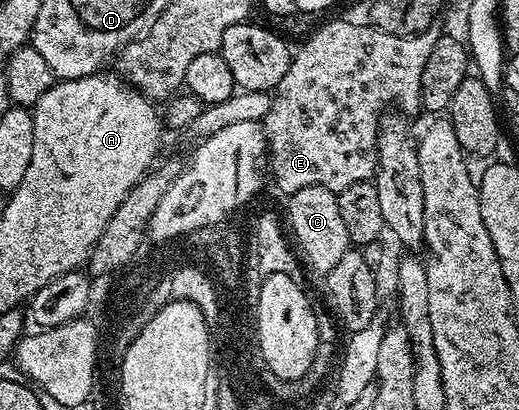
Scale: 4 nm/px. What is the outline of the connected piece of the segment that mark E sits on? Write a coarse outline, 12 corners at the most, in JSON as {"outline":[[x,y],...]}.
{"outline":[[347,20],[294,49],[261,123],[289,198],[370,181],[436,37]]}

